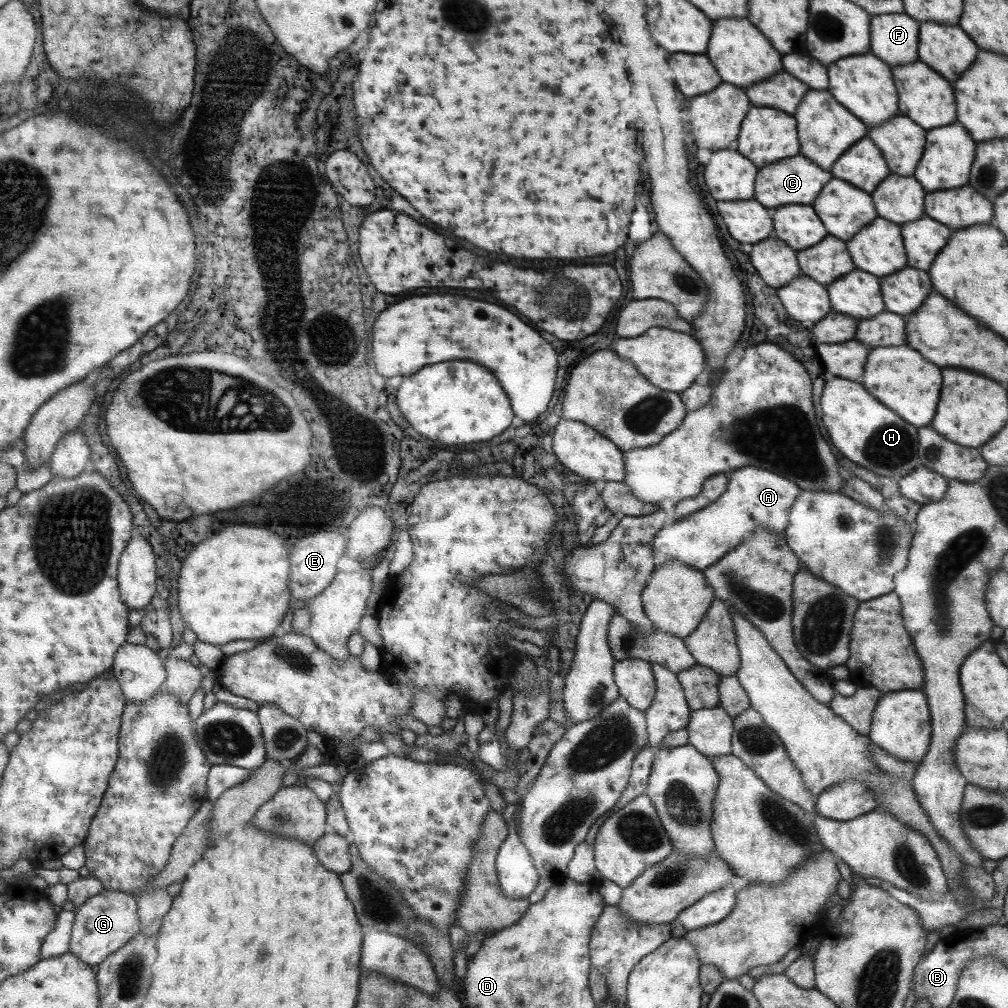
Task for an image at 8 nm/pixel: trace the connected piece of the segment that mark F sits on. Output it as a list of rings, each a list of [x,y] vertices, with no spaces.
[[[905,13],[872,16],[871,53],[890,63],[890,66],[916,62],[920,57],[920,31],[921,24]]]

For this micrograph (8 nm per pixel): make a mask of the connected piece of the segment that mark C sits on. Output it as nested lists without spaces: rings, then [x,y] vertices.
[[[798,154],[798,158],[786,158],[760,168],[756,180],[756,196],[758,196],[756,199],[771,209],[786,204],[814,204],[814,200],[818,198],[818,194],[822,192],[822,188],[828,184],[830,178],[832,178],[830,172],[824,172],[821,166],[816,166],[814,162]]]

